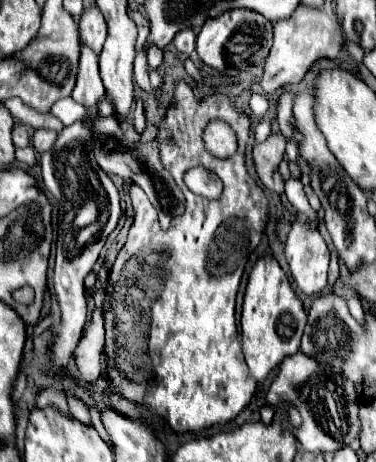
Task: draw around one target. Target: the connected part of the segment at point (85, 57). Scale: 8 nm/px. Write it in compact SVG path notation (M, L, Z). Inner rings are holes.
M80 40L80 68L78 68L78 80L72 90L72 98L76 102L86 104L90 110L88 118L96 118L96 104L104 98L104 84L100 80L98 70L98 56L94 50Z

